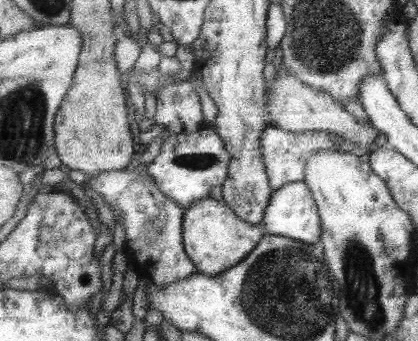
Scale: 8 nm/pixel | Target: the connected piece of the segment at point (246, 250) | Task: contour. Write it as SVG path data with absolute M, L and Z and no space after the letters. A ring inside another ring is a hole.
M212 197L198 201L187 210L184 221L184 237L186 249L190 258L195 262L198 272L217 276L226 273L229 269L236 268L240 263L243 263L259 247L259 243L267 234L266 228L260 224L247 222L236 213L235 209L228 205L223 198L216 200Z

